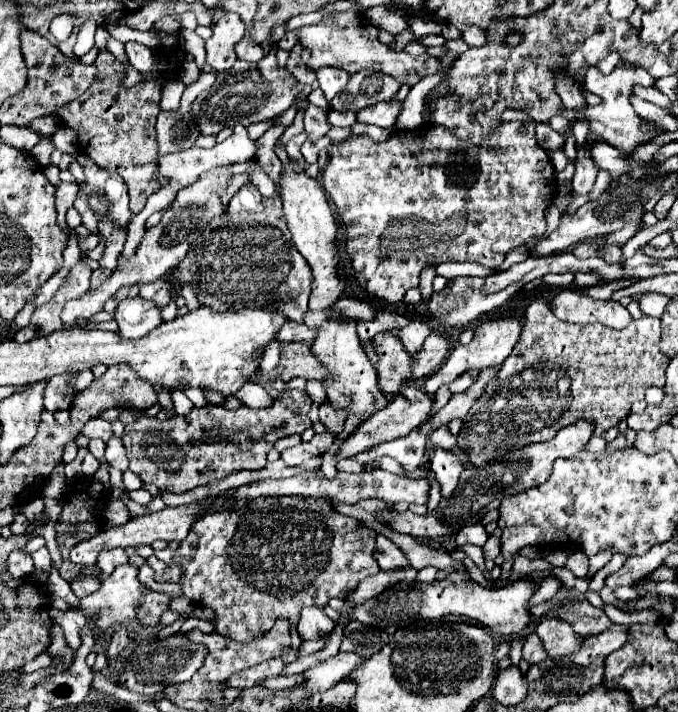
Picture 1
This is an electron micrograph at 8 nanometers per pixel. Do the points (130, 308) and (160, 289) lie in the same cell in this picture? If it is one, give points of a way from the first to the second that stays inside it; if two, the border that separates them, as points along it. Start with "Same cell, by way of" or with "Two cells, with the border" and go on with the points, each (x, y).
Two cells, with the border (137, 294), (140, 297), (143, 297), (144, 299), (151, 301), (154, 305), (157, 305), (159, 308), (161, 308)

